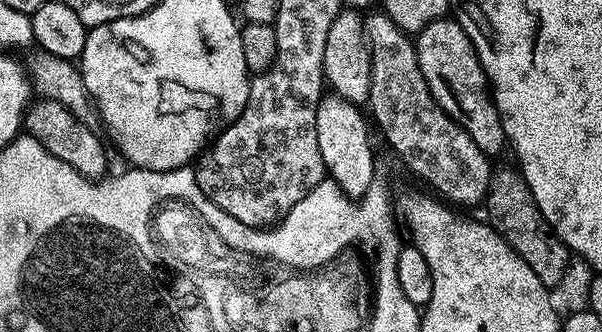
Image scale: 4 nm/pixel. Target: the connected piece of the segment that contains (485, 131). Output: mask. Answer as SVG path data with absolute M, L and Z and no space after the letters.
M452 18L436 20L422 32L416 33L415 43L419 70L423 70L423 78L427 78L427 86L435 102L443 106L443 110L460 128L467 130L471 142L475 142L485 156L496 158L501 151L506 151L503 122L493 101L489 79L485 77L471 38L467 38L457 21Z

